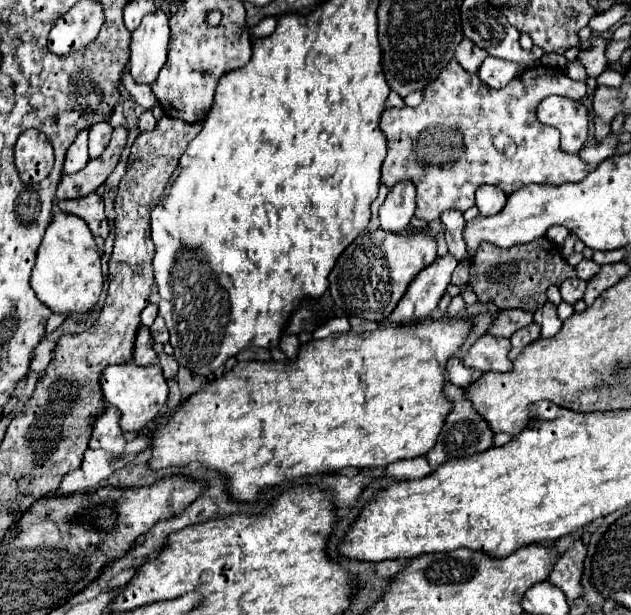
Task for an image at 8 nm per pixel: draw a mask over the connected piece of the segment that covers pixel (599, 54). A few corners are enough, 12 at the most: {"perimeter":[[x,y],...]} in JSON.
{"perimeter":[[593,38],[589,50],[577,60],[587,76],[597,78],[605,70],[605,38]]}

